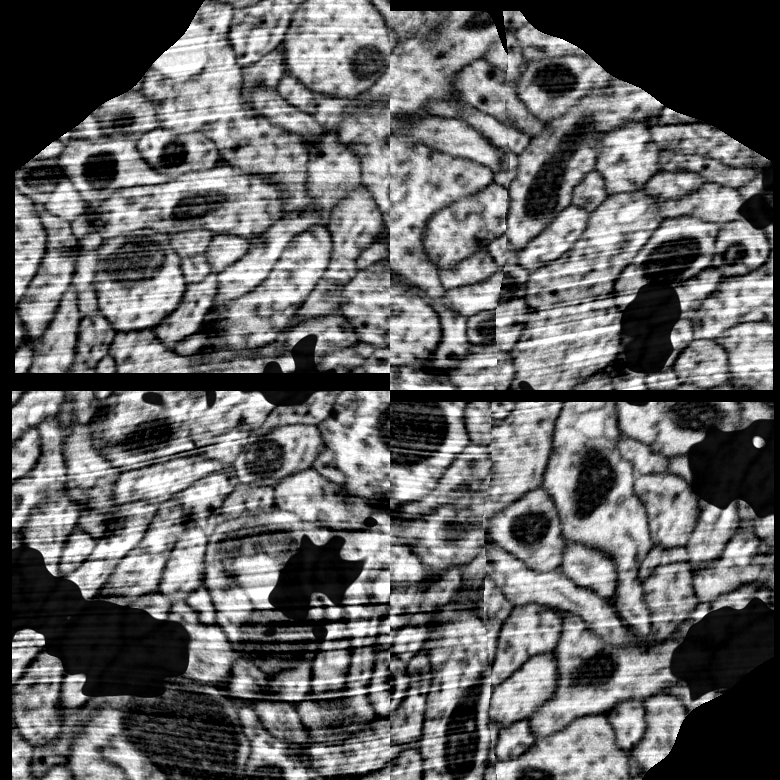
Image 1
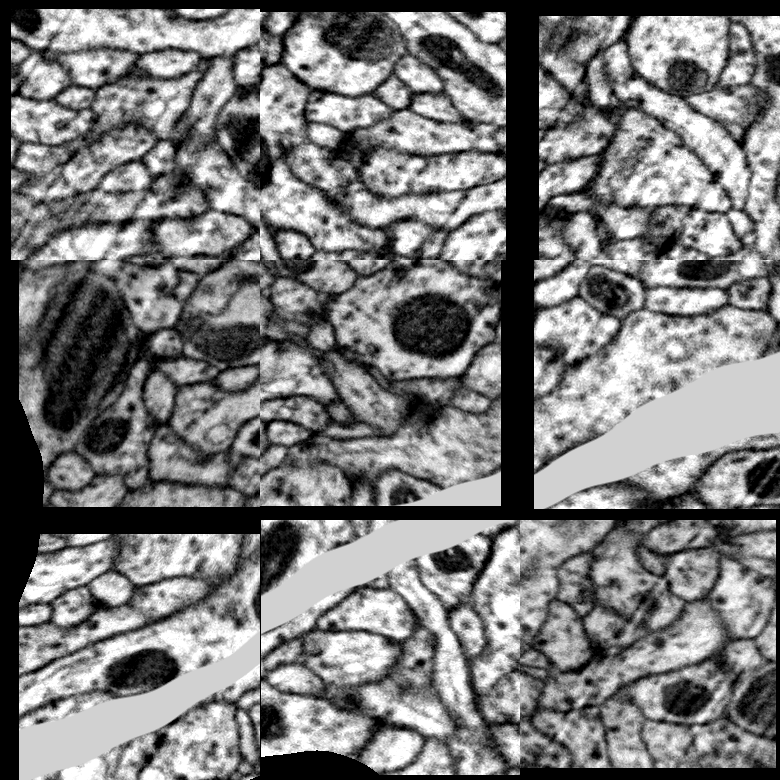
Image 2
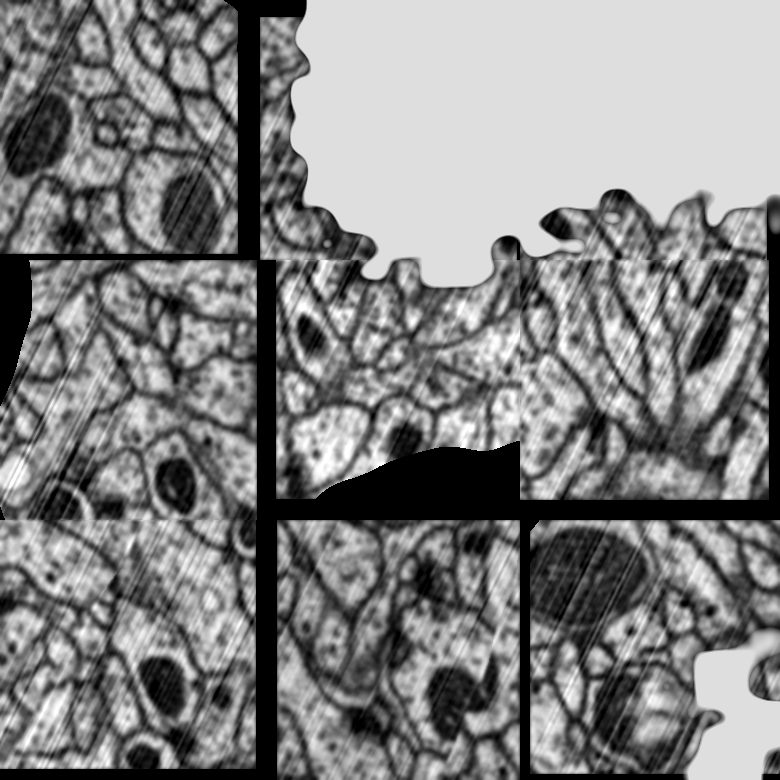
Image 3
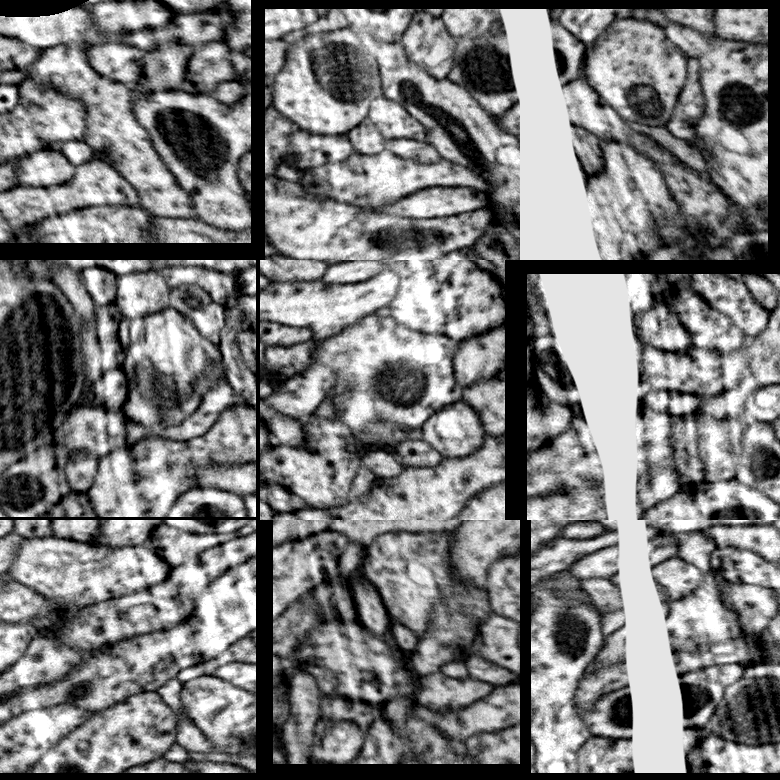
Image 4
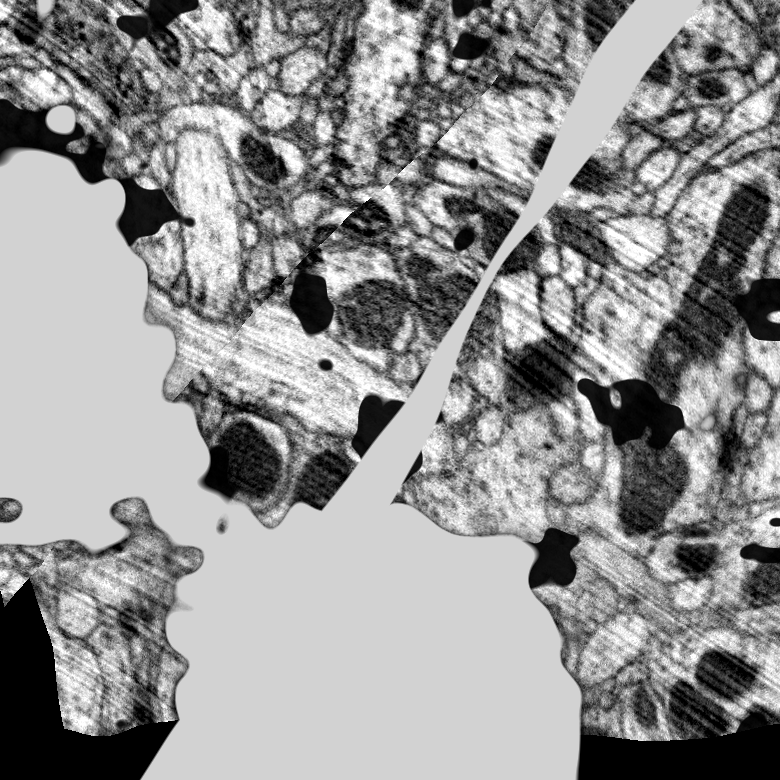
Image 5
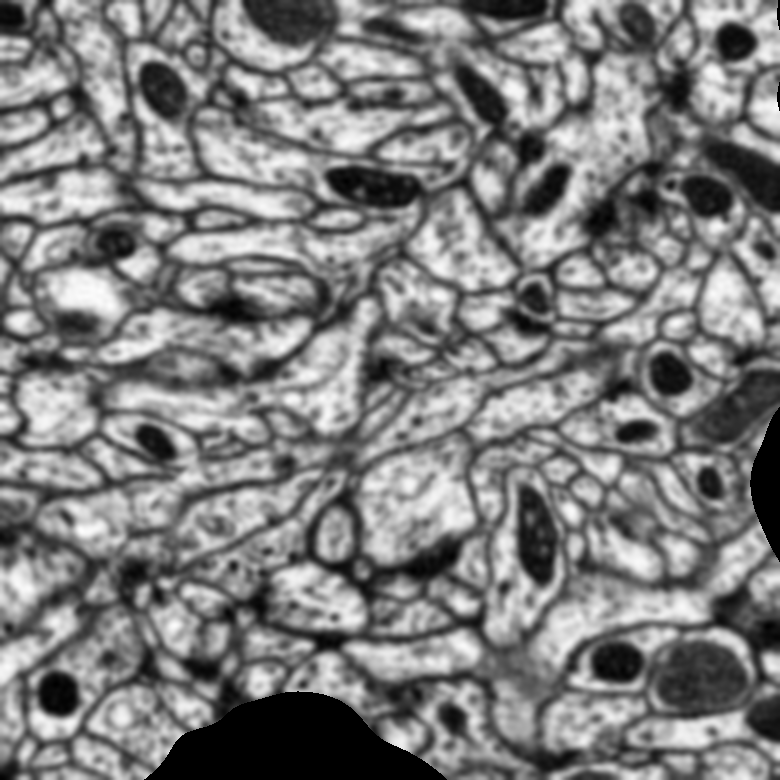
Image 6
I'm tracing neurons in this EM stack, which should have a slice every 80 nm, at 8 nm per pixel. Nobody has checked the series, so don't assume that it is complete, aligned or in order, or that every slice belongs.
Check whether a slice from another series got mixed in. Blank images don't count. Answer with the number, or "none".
5

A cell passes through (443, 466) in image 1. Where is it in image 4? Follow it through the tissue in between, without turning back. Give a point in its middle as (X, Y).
(374, 371)

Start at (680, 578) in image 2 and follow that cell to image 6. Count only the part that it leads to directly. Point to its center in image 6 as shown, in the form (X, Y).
(588, 491)

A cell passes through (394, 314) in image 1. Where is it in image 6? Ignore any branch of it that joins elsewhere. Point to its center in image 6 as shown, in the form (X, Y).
(454, 246)

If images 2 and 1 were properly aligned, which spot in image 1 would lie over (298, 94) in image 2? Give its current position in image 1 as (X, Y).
(146, 341)

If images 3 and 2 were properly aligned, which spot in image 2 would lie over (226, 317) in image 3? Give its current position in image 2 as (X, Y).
(544, 606)

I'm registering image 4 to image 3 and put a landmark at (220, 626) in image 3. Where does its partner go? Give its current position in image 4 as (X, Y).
(705, 445)

